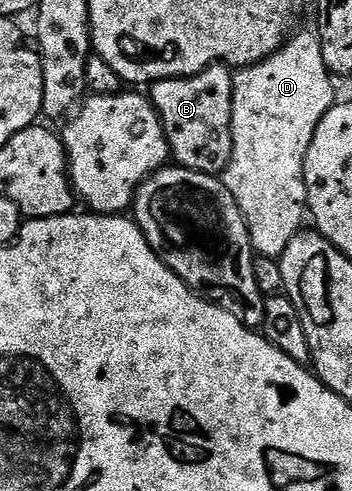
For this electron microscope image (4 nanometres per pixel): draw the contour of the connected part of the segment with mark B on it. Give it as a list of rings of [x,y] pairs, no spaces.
[[[215,63],[213,66],[205,68],[201,73],[190,75],[184,79],[159,79],[156,83],[150,84],[149,98],[163,126],[163,132],[171,150],[171,159],[178,166],[190,171],[196,171],[202,175],[222,176],[224,169],[227,168],[233,157],[233,133],[231,132],[231,122],[233,121],[232,68],[222,63]]]

